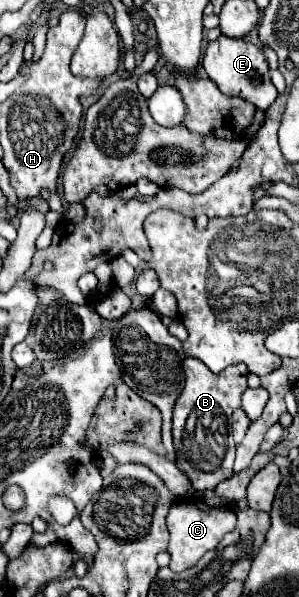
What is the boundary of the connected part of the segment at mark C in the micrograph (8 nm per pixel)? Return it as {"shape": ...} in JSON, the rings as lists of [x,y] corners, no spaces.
{"shape":[[[178,499],[174,501],[168,519],[166,519],[168,531],[170,531],[170,569],[172,571],[186,571],[198,563],[198,559],[214,549],[220,539],[236,527],[236,516],[229,508],[210,507],[201,499]]]}

